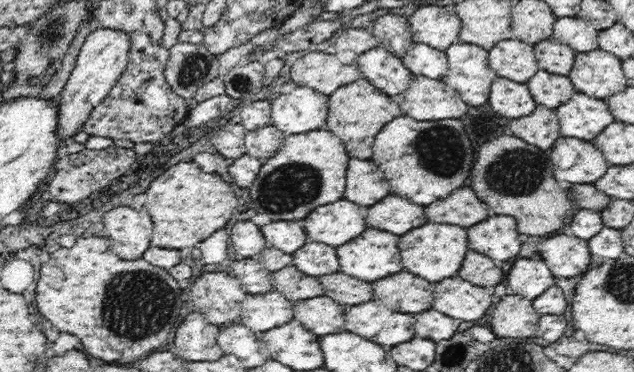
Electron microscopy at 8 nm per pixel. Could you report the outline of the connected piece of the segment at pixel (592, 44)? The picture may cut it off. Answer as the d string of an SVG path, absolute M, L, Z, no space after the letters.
M556 18L552 37L567 45L576 54L599 49L597 26L583 18Z

